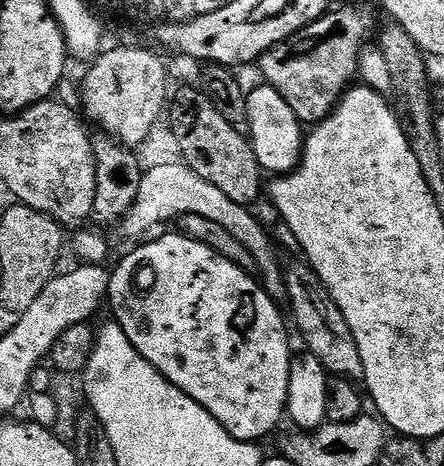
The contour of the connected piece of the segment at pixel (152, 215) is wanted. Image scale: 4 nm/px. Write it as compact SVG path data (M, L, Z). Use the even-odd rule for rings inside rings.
M176 161L176 163L159 163L156 167L150 168L148 166L144 170L141 189L137 189L137 197L133 201L133 205L129 209L126 219L122 220L121 228L123 227L123 231L127 235L143 235L146 231L151 231L154 227L159 227L162 223L169 222L170 219L179 221L185 215L205 217L208 221L213 221L216 225L223 226L232 237L237 241L241 241L241 245L253 257L255 271L267 294L272 297L279 297L284 294L284 268L281 266L281 263L279 267L279 255L275 252L274 241L267 236L266 229L255 220L253 212L254 210L251 207L242 207L241 205L237 205L237 201L229 201L229 197L225 197L225 193L221 193L221 189L217 189L217 185L209 185L209 181L201 181L201 177L197 177L197 173L193 173L193 169L189 169L186 163L182 161Z

